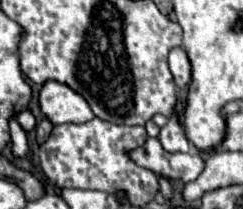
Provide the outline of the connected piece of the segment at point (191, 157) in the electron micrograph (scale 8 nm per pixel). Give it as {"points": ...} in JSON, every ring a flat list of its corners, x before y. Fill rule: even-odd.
{"points":[[149,138,141,148,131,152,135,164,153,170,155,174,165,174,169,180,193,182,205,168,201,154,169,154,161,148,157,138]]}

